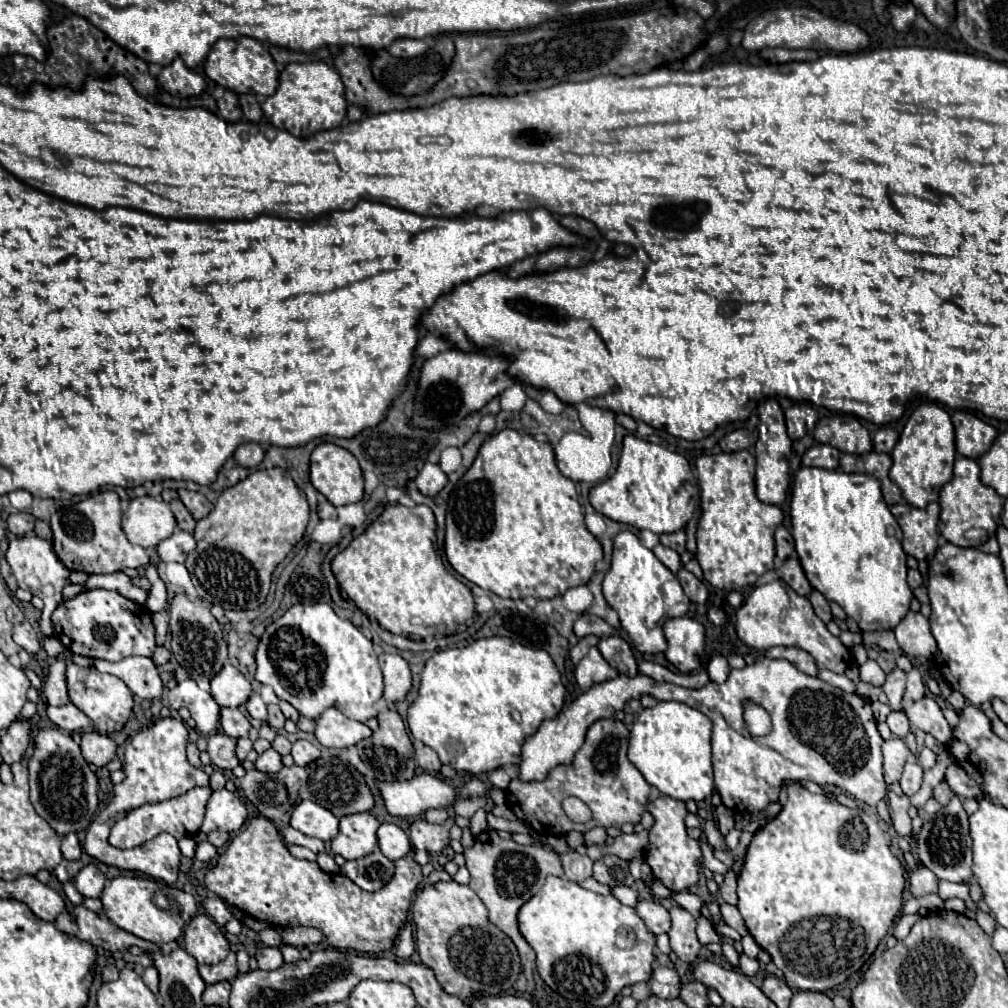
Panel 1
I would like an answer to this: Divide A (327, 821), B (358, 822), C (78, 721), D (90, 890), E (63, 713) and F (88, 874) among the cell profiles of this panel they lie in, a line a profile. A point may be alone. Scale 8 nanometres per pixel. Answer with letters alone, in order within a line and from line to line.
A
B
C E
D F

